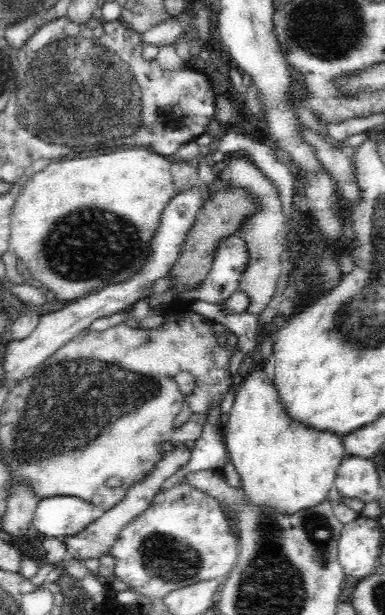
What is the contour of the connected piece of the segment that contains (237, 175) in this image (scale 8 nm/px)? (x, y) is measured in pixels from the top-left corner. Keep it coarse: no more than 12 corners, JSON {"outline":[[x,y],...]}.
{"outline":[[246,153],[217,168],[224,191],[259,207],[235,231],[248,261],[237,291],[260,315],[278,289],[288,220],[278,188]]}

